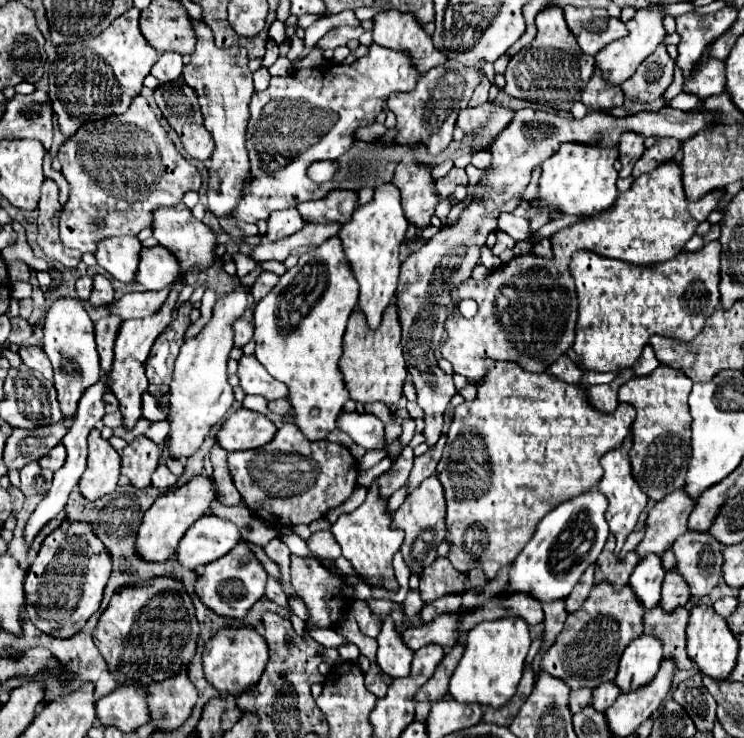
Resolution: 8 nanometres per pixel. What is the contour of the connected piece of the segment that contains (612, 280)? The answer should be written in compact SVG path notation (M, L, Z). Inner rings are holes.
M719 241L707 243L695 253L679 253L667 263L639 267L577 251L571 275L579 295L579 319L575 337L577 367L583 371L621 371L631 367L651 335L693 341L705 327L711 311L719 307Z

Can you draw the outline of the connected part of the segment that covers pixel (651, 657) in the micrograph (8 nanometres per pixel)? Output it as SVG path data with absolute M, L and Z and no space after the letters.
M641 635L641 639L631 641L631 645L621 655L619 669L613 679L621 693L645 687L657 675L661 667L661 655L663 649L659 639L647 639Z

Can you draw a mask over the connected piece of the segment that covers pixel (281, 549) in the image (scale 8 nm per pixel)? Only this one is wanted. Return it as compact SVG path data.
M275 537L273 541L269 541L265 545L265 553L267 553L267 557L271 561L275 561L279 565L279 571L281 571L279 581L281 581L281 587L283 587L285 595L287 597L297 597L297 593L295 593L295 589L293 589L293 585L289 581L289 557L291 557L289 547L279 537Z

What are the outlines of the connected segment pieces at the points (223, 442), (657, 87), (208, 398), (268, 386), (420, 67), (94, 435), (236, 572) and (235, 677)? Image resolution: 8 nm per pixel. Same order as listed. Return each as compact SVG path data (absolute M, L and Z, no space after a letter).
M241 407L223 421L215 439L225 451L247 451L269 443L275 431L275 425L265 415Z
M659 45L653 55L647 57L647 63L639 65L639 71L627 83L621 85L625 99L649 103L659 99L673 81L675 61L669 57L665 45Z
M237 285L235 291L229 291L221 301L215 303L211 323L195 337L187 339L181 347L181 353L175 361L175 373L169 383L169 457L171 459L187 459L191 457L203 443L205 435L223 421L231 403L233 389L227 383L227 359L233 347L233 321L239 319L249 305L251 289Z
M243 355L239 359L237 377L239 377L241 389L247 395L263 395L267 401L287 397L287 387L283 387L283 383L275 381L265 371L265 367L255 359L255 355Z
M381 11L375 17L373 43L407 53L411 57L411 65L421 75L447 61L447 57L433 47L431 35L415 23L415 17L399 11Z
M97 429L89 435L89 455L87 469L79 481L79 491L87 501L97 501L115 491L119 479L121 457L109 445L107 439L101 437Z
M241 541L239 547L233 547L223 559L217 559L215 563L209 563L203 567L203 571L199 573L195 581L195 595L213 613L227 617L227 619L241 621L245 619L249 609L265 595L265 583L267 583L267 573L263 565L249 551L249 547Z
M227 627L221 629L215 637L205 643L203 651L203 671L205 679L221 695L241 695L255 687L263 675L263 669L269 659L269 649L265 639L251 627Z

